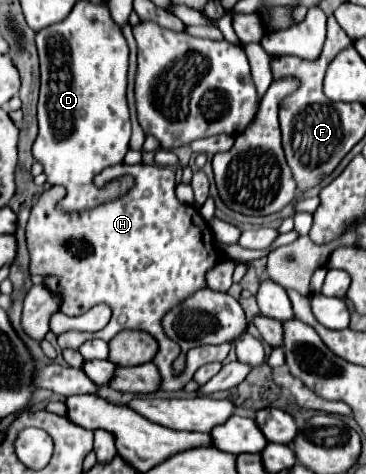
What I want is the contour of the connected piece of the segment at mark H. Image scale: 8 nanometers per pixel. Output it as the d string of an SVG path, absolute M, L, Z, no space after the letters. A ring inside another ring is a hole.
M119 163L117 167L109 167L101 175L95 176L94 184L105 187L123 175L131 175L135 179L131 191L119 199L99 205L97 209L73 213L57 211L57 203L65 197L63 187L49 187L39 195L27 223L27 249L31 257L29 273L43 277L45 287L61 297L59 307L69 317L83 315L97 303L105 303L113 311L107 327L97 333L65 331L57 335L61 349L77 349L89 339L109 341L123 329L145 331L153 335L159 345L157 355L151 361L157 365L161 375L159 389L179 391L193 379L193 373L201 365L223 361L231 349L231 343L189 349L185 373L173 377L171 365L181 349L171 339L165 339L165 333L161 331L161 313L175 303L181 303L181 299L189 297L189 293L205 287L205 273L223 257L217 251L211 229L201 213L193 205L189 207L175 197L175 171L171 167ZM67 243L71 243L73 251L81 255L81 259L73 255Z

